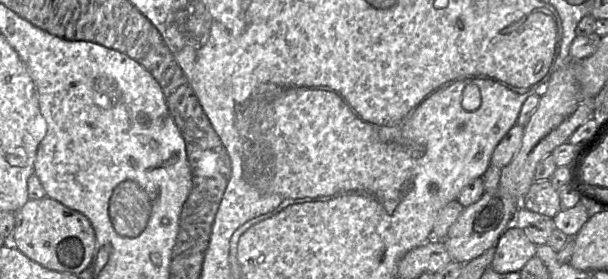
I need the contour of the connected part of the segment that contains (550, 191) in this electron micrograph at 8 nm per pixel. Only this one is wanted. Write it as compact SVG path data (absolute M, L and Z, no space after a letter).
M550 180L533 181L520 206L549 218L562 209L558 190Z

